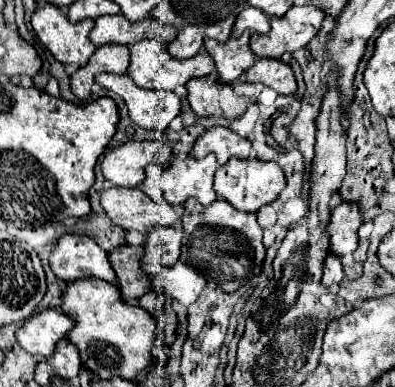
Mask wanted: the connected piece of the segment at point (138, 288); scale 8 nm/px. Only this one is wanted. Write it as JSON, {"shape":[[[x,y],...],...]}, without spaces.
{"shape":[[[121,245],[109,253],[109,261],[117,273],[123,301],[139,299],[151,291],[151,277],[139,265],[141,257],[143,247],[131,247],[131,245]]]}

